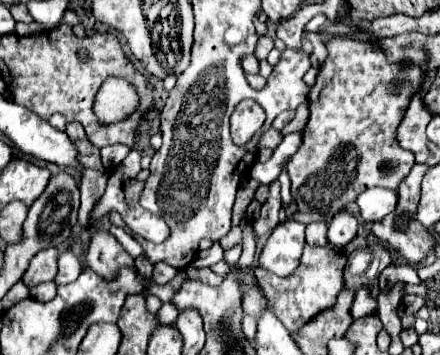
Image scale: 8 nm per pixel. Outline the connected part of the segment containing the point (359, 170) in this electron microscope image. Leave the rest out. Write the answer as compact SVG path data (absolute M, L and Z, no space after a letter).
M330 36L324 42L328 56L320 66L316 84L308 94L310 118L302 134L298 152L288 162L288 174L292 180L292 198L300 212L320 212L334 216L356 196L374 186L396 190L404 176L414 166L414 154L402 150L396 142L396 126L412 100L412 94L420 90L424 72L418 64L390 62L384 50L372 40L360 40L354 36Z

